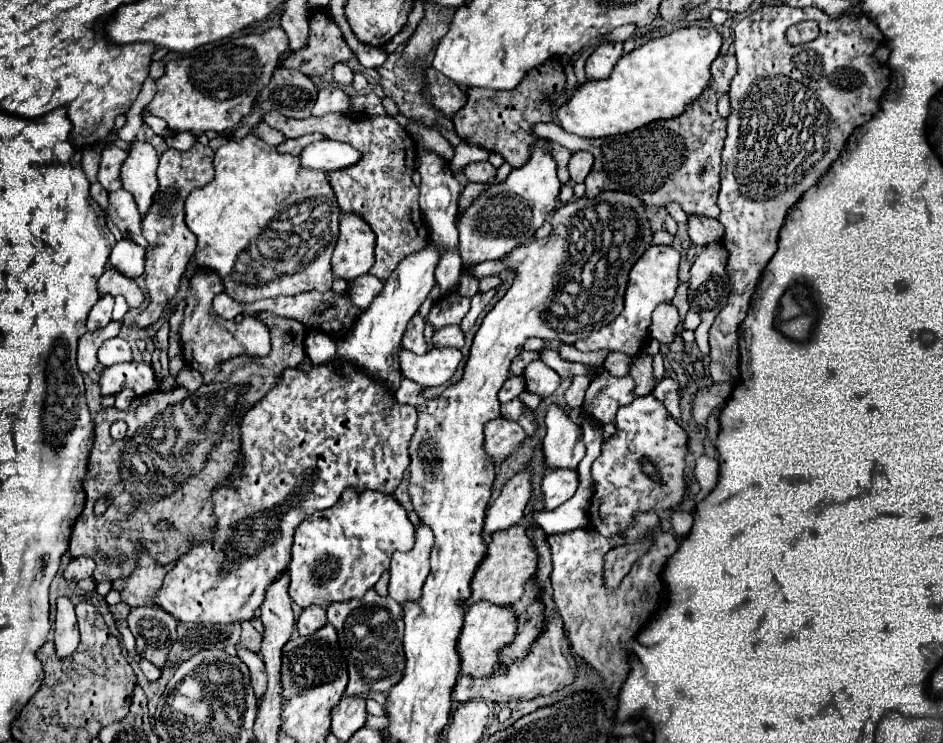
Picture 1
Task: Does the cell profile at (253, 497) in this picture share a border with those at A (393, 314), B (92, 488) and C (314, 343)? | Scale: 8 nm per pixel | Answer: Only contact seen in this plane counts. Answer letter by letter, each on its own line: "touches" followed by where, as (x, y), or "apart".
A: touches (367, 371)
B: touches (234, 465)
C: touches (325, 362)

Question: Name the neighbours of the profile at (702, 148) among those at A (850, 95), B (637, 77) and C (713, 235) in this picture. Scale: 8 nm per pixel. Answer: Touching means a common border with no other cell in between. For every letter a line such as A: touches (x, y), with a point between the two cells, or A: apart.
A: touches (720, 169)
B: touches (642, 125)
C: touches (702, 215)

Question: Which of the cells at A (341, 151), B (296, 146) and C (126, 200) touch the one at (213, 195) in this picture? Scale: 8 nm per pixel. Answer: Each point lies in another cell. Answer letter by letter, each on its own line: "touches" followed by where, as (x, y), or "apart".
A: touches (309, 168)
B: touches (285, 153)
C: apart

